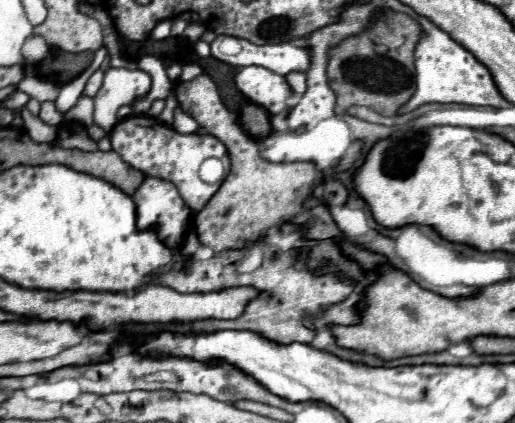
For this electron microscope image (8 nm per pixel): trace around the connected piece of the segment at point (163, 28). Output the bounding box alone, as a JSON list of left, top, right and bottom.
[150,20,172,40]

